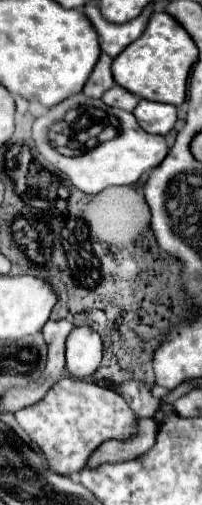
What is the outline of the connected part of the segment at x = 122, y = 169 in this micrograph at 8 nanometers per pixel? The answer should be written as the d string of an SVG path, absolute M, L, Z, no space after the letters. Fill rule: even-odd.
M101 105L103 109L107 109L109 113L113 113L115 117L119 117L121 121L121 131L119 135L113 139L113 141L105 141L101 143L99 147L95 147L93 151L81 155L81 157L65 157L65 155L59 155L51 143L49 143L49 127L45 125L43 127L43 121L37 119L35 125L33 125L33 139L35 139L35 145L39 147L41 155L51 161L57 169L61 169L63 173L69 175L71 183L75 187L79 187L81 191L85 193L99 193L103 191L105 187L111 187L111 185L131 185L135 183L143 173L155 169L167 155L169 147L165 143L165 137L159 137L159 135L151 135L147 131L143 131L135 119L133 113L129 111L117 111L117 109L109 109L105 105Z

